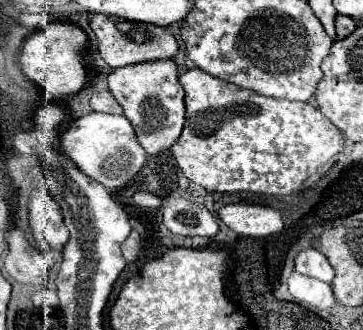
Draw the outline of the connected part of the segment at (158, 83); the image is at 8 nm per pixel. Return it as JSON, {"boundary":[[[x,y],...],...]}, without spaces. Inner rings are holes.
{"boundary":[[[175,60],[139,62],[133,66],[115,68],[107,76],[107,84],[117,102],[123,106],[123,114],[133,124],[139,144],[147,150],[149,156],[165,152],[177,142],[185,122],[185,96],[179,86]]]}

